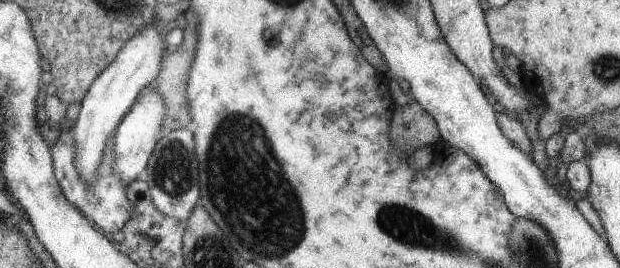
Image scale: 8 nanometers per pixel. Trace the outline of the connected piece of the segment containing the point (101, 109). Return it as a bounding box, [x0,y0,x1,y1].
[73,19,171,187]

